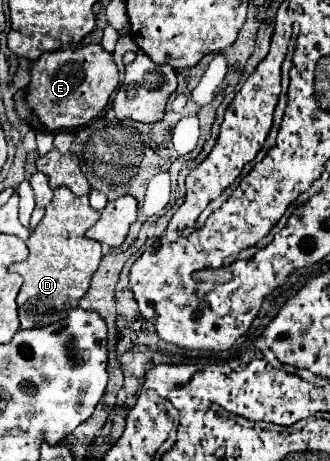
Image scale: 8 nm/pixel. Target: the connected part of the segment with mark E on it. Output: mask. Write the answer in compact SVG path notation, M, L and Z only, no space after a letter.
M99 44L63 48L43 54L31 68L31 84L27 104L51 132L75 130L93 120L107 104L109 96L119 86L119 70L113 56Z

